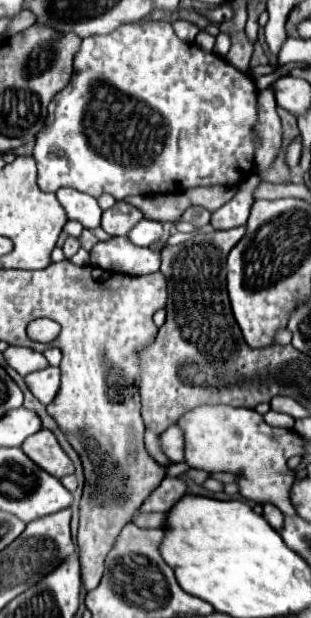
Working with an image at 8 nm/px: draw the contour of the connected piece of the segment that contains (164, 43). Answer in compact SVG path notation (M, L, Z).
M142 21L142 23L128 23L118 27L116 31L108 35L94 35L86 37L82 41L82 47L78 55L74 57L74 73L70 83L52 99L48 105L48 115L42 131L36 135L34 145L34 159L38 163L38 187L48 193L56 193L62 187L72 187L84 193L90 193L92 197L100 197L104 193L112 195L116 201L128 197L128 195L176 195L178 191L188 191L194 187L212 187L212 185L224 185L224 187L236 187L240 185L248 173L254 169L254 151L256 151L256 139L254 135L254 119L258 119L256 109L256 97L258 89L254 85L254 79L230 63L226 63L224 57L216 53L202 51L196 43L180 41L178 35L172 29L172 23L168 21Z

